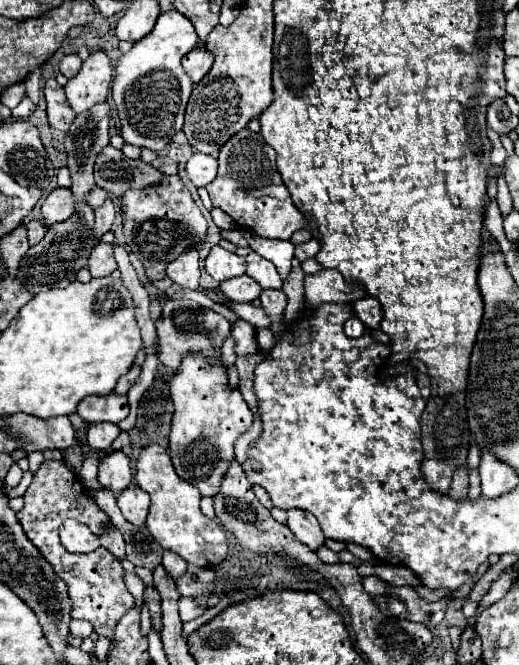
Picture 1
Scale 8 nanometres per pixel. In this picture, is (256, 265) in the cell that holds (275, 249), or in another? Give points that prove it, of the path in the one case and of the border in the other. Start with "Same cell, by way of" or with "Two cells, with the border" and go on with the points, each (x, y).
Two cells, with the border (249, 246), (263, 256), (263, 258), (273, 262), (281, 278), (284, 279)

